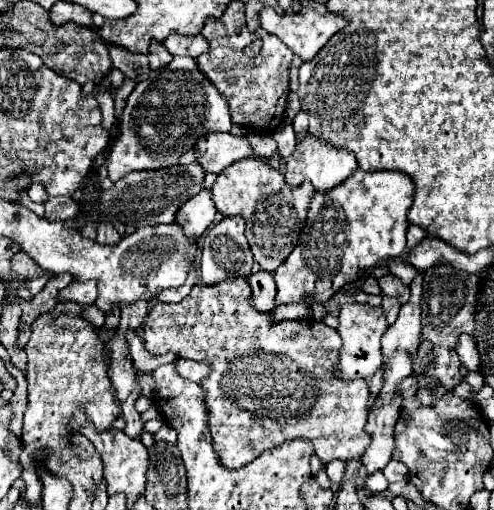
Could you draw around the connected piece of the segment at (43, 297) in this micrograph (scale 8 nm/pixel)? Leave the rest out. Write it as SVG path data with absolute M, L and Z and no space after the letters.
M55 275L43 291L39 291L29 303L21 301L21 309L23 309L23 317L21 317L21 331L19 331L19 343L21 347L27 345L29 337L31 337L31 325L37 317L49 313L57 303L59 303L59 291L65 289L69 283L73 283L71 275Z

